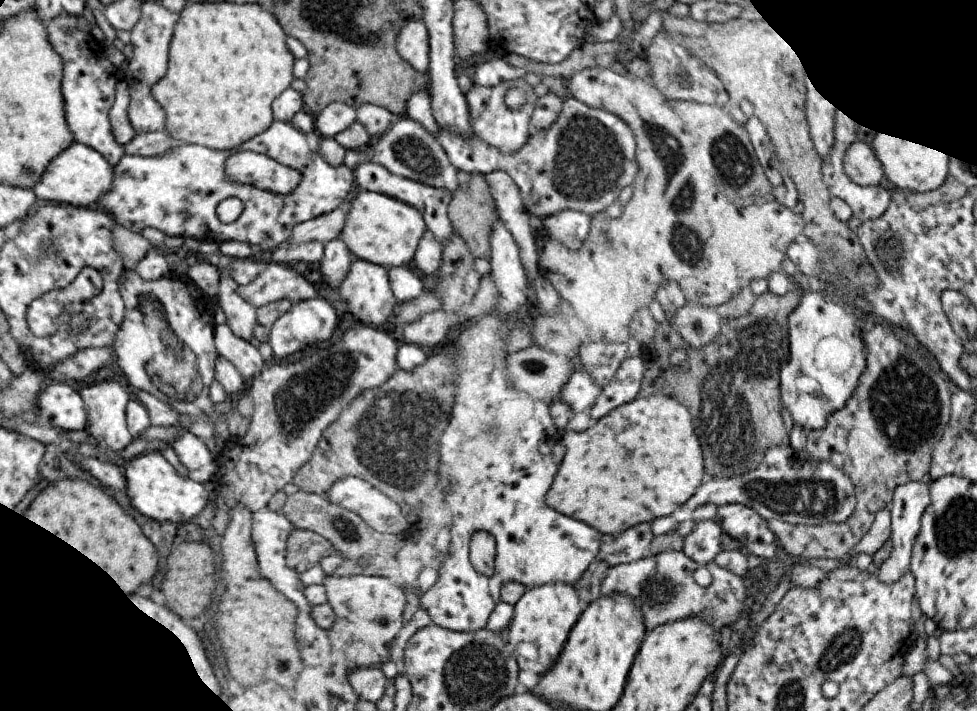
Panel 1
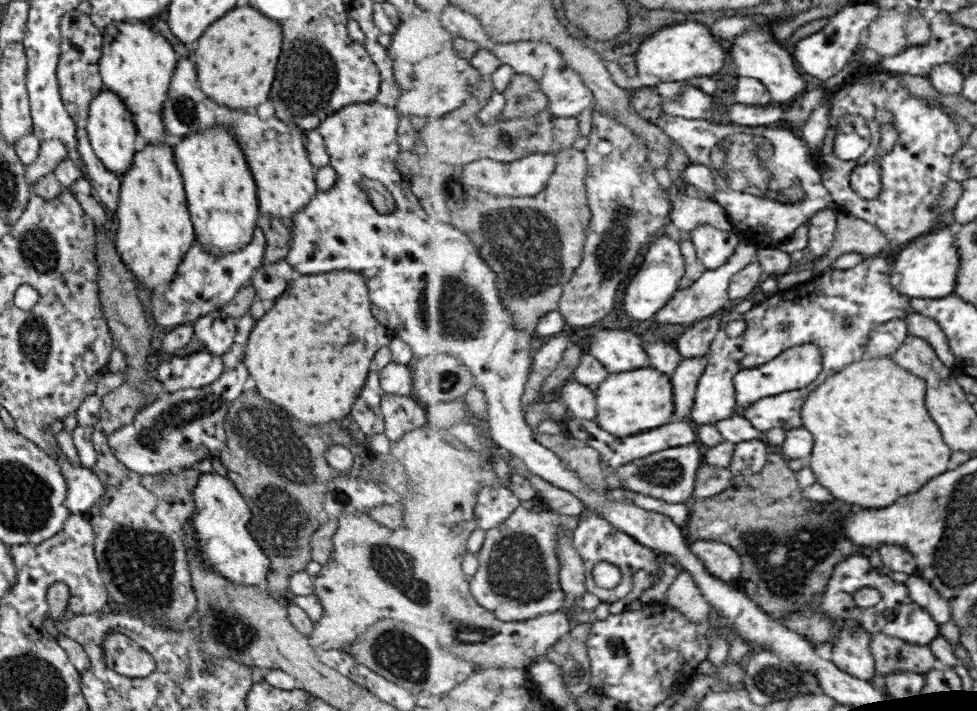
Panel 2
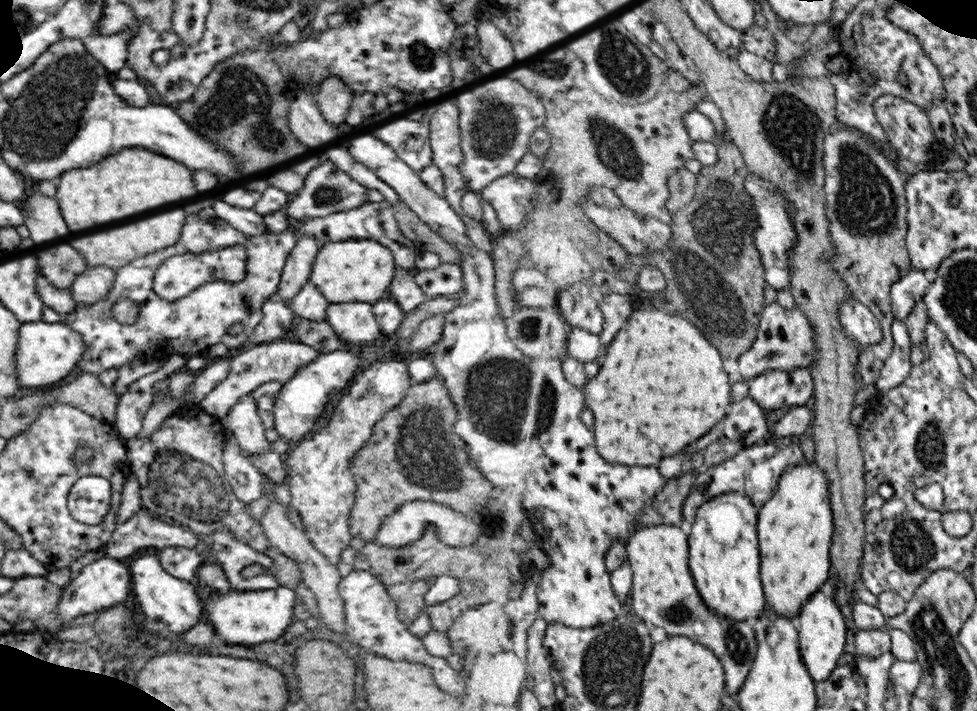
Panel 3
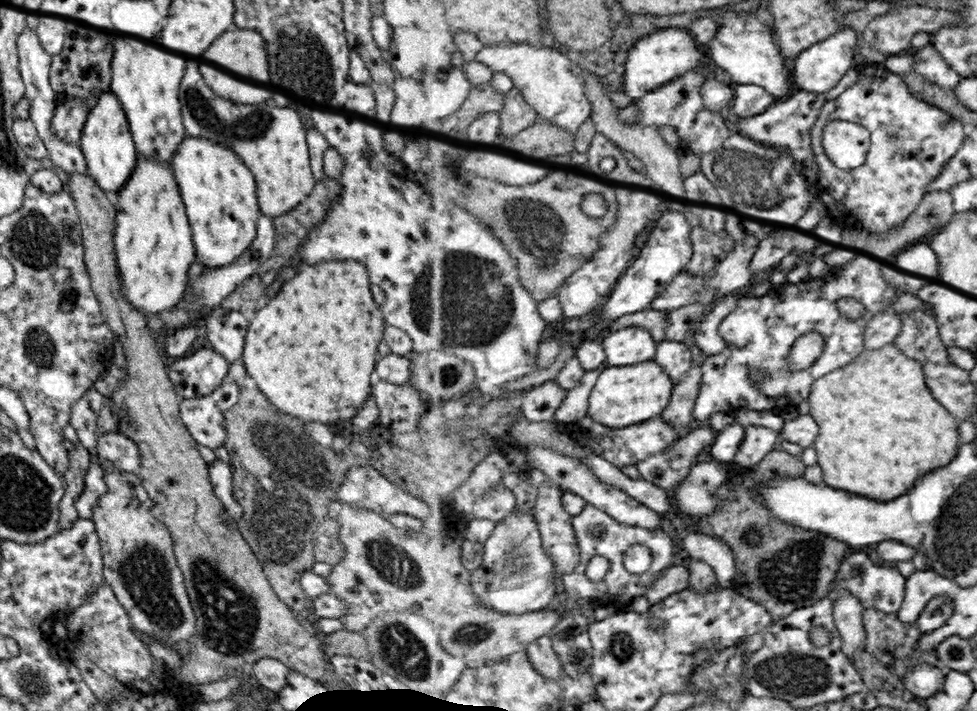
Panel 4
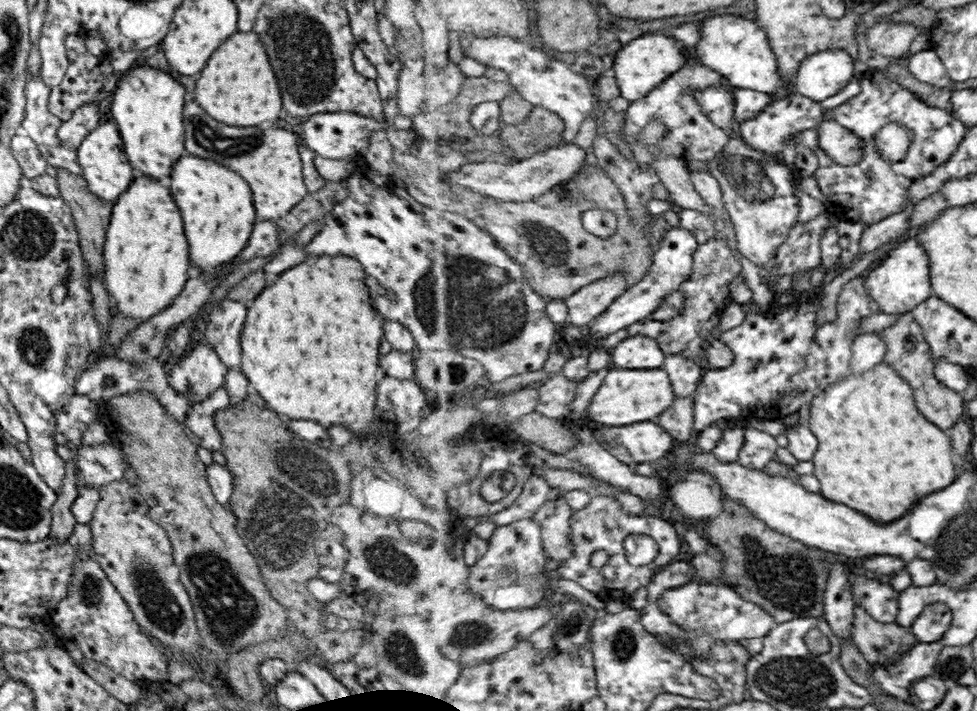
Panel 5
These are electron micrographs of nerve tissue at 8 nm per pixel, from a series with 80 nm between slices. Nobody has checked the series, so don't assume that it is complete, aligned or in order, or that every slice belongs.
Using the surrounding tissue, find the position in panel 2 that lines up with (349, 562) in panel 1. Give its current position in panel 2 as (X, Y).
(481, 113)

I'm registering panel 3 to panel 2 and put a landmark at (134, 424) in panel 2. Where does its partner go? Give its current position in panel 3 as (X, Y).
(848, 350)

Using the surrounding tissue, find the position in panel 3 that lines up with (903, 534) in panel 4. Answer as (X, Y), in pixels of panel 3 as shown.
(122, 109)

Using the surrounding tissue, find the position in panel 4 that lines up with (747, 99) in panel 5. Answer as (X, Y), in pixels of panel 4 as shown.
(749, 94)

